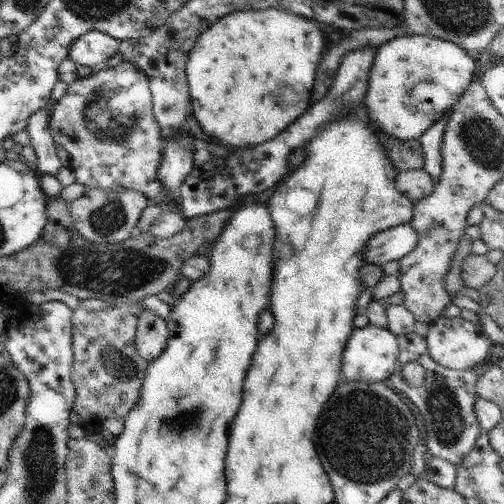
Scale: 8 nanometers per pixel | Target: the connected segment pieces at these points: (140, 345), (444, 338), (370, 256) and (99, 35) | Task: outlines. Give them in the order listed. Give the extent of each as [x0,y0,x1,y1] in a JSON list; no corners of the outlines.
[[135,309,170,363],[425,316,494,371],[364,223,418,266],[69,30,121,70]]

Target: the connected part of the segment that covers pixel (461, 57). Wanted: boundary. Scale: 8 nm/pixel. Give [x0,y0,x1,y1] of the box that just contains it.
[364,35,476,141]

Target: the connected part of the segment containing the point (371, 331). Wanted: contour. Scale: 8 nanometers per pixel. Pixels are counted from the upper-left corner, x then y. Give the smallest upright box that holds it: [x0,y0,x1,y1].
[342,324,398,384]

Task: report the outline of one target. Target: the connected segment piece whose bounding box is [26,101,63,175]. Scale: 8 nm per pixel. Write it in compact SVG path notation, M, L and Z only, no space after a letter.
M52 101L48 106L32 114L26 128L31 138L29 144L34 147L37 158L36 171L51 175L56 175L58 169L63 166L57 155L56 142L49 130L49 116L54 103Z

